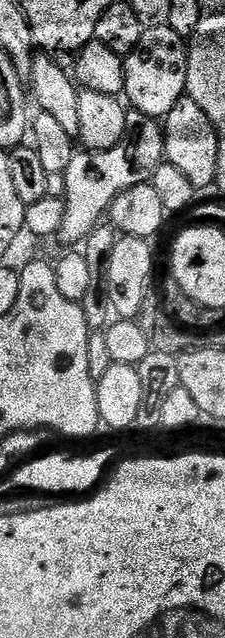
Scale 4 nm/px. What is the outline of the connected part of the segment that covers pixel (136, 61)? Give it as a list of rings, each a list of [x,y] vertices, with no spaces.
[[[169,25],[145,30],[140,43],[124,59],[124,97],[129,108],[155,119],[166,118],[185,94],[189,58],[187,38],[176,35]]]

